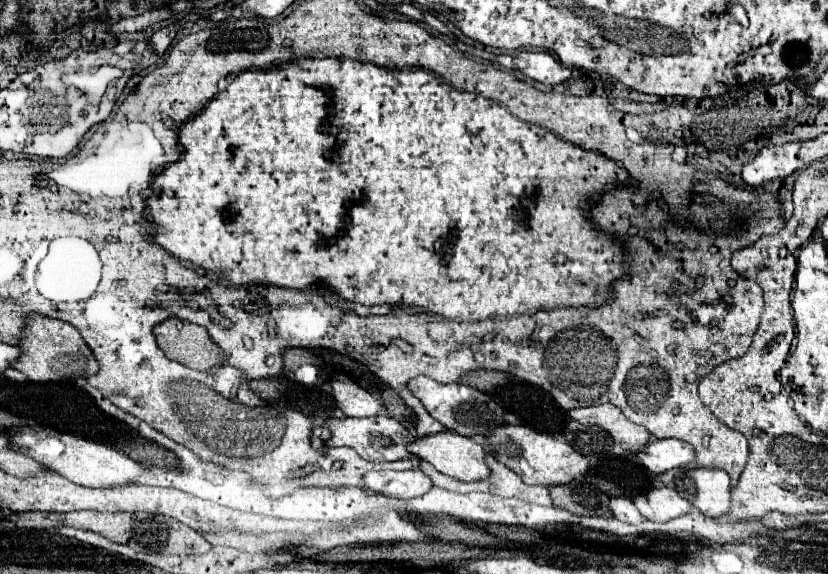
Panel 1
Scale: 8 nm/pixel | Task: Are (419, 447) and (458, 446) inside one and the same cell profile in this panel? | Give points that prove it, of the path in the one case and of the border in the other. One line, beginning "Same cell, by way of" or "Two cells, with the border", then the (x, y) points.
Same cell, by way of (439, 448)

